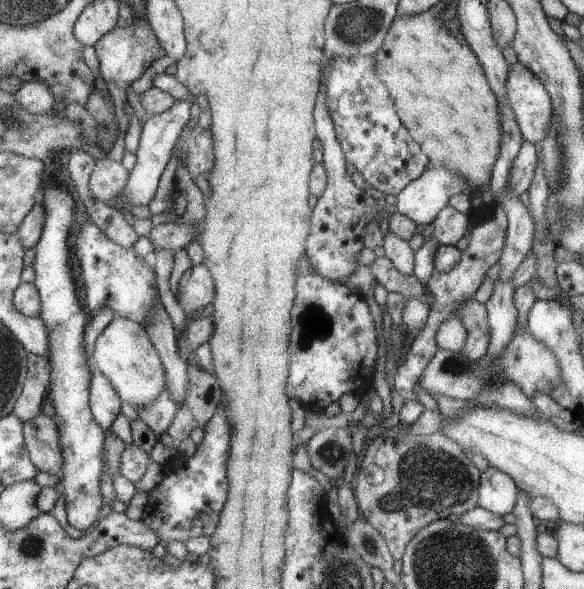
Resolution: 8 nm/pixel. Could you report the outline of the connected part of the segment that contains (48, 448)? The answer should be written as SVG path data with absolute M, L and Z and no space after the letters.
M46 414L37 415L23 423L25 444L32 463L38 471L50 475L60 475L63 466L63 453L59 442L59 429Z

